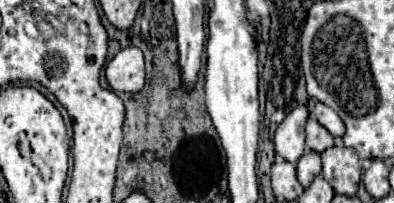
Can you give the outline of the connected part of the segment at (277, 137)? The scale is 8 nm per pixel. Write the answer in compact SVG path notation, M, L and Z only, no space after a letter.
M298 106L292 110L284 122L278 126L274 134L274 148L276 154L282 156L286 162L296 164L304 154L304 124L308 118L308 108Z

